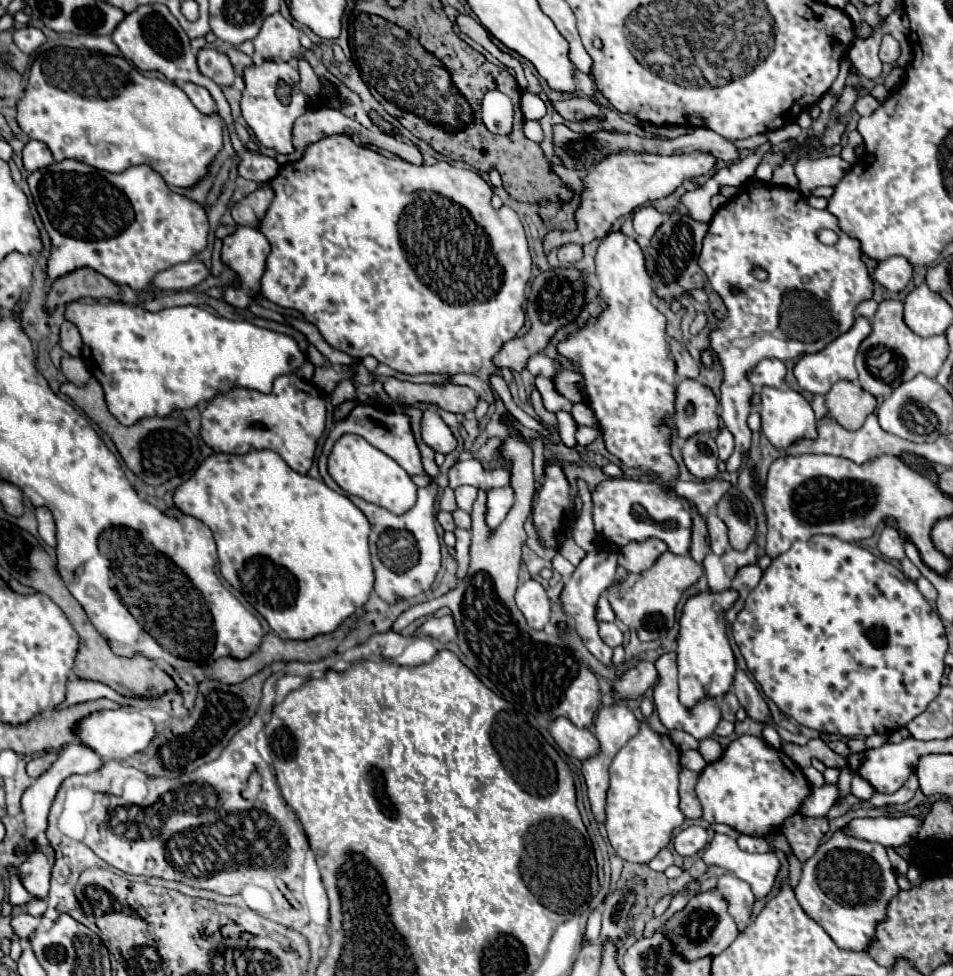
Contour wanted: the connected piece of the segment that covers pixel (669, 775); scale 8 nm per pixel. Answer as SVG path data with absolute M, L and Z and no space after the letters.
M641 722L639 732L617 752L609 766L609 788L605 806L605 828L613 850L627 862L649 864L659 850L667 848L673 832L683 824L679 810L679 772L681 750L669 736L655 732Z

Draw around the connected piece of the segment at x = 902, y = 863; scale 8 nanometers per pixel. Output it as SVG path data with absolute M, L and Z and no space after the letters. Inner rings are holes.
M887 848L887 854L889 854L889 860L891 860L891 864L893 864L895 872L897 872L897 874L907 874L907 868L909 868L907 860L905 860L905 858L901 858L893 848Z

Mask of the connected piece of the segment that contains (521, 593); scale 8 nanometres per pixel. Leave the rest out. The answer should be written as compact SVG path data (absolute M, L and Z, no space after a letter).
M527 580L517 588L515 594L517 600L517 608L523 612L527 624L535 630L543 630L549 624L549 616L551 616L551 602L549 596L545 592L545 588L535 582L535 580Z

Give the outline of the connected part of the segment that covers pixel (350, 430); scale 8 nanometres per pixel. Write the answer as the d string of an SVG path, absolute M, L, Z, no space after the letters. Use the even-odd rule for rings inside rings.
M359 404L351 414L349 418L345 418L343 422L335 424L335 428L329 432L327 440L325 440L325 446L323 446L323 452L319 456L319 472L323 476L323 482L337 490L337 492L343 492L335 482L333 478L327 474L327 456L333 448L333 444L343 436L343 434L357 434L357 436L363 436L371 446L375 446L377 450L385 452L387 456L391 456L393 460L397 460L397 464L409 474L409 476L415 476L415 474L423 474L423 464L421 464L421 456L419 456L419 450L417 450L417 444L415 444L415 438L413 438L413 432L411 432L411 426L409 426L409 418L405 414L387 414L387 412L381 412L373 406L367 406L367 404Z

